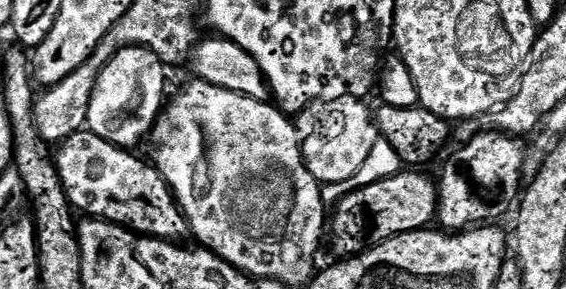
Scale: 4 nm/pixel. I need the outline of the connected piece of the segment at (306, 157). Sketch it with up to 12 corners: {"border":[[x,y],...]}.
{"border":[[320,99],[296,116],[322,186],[352,182],[381,141],[364,100]]}

